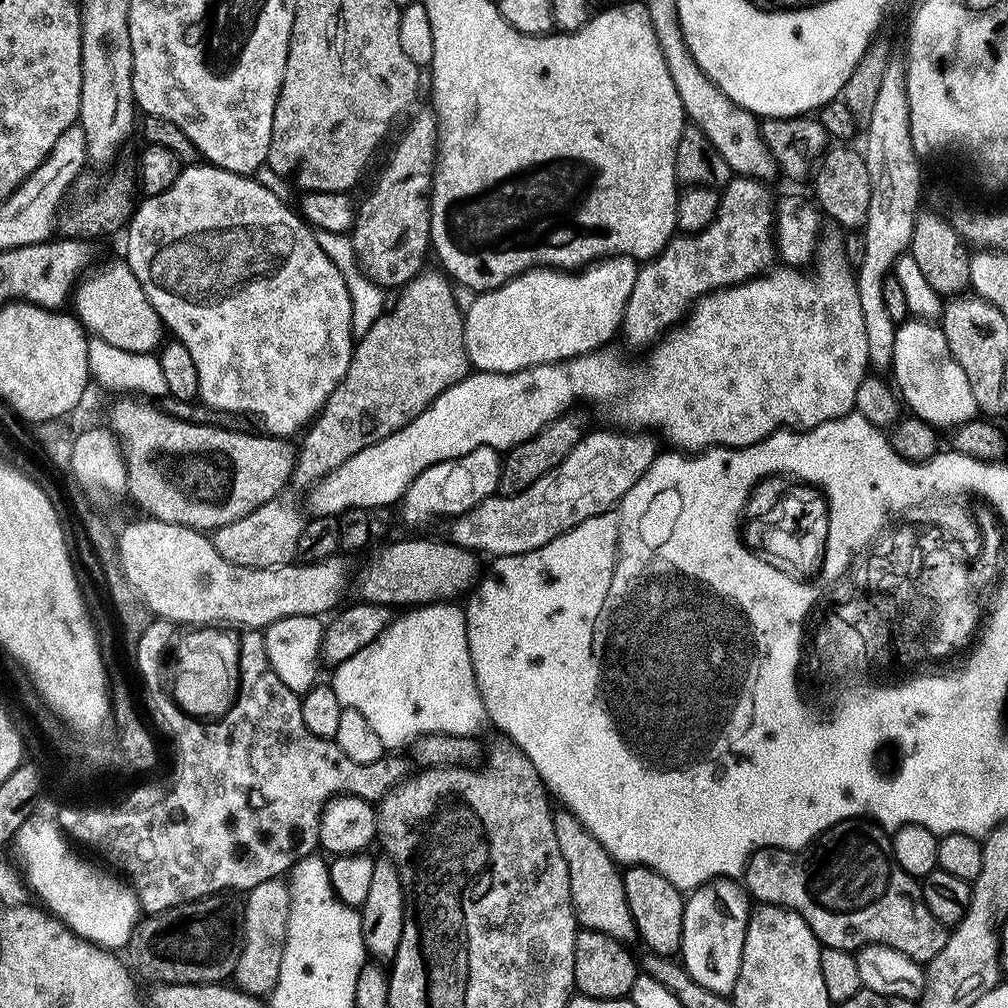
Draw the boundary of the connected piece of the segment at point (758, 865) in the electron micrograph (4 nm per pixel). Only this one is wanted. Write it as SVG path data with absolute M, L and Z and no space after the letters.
M845 822L843 824L835 824L833 828L828 829L823 836L819 837L818 845L807 849L806 854L800 850L791 848L760 848L757 852L748 858L747 864L744 866L742 873L742 884L746 889L747 895L753 901L760 904L773 904L779 908L788 908L791 912L797 912L802 919L808 923L810 930L814 930L816 939L821 945L826 948L845 948L848 952L855 953L864 945L872 943L888 944L890 947L897 948L902 954L908 955L910 958L919 961L927 962L933 960L938 954L938 950L942 950L942 946L946 946L950 935L949 929L940 920L934 918L934 914L930 914L930 906L926 906L926 898L922 898L922 890L920 889L921 881L917 877L906 874L906 870L898 867L891 869L892 873L884 880L884 856L886 860L886 848L880 845L880 840L872 832L867 832L863 828L863 823L860 822Z

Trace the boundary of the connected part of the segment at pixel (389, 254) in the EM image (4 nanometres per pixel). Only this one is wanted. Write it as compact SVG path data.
M431 110L420 112L408 124L408 129L400 136L388 165L380 172L372 193L358 204L356 225L350 237L356 251L357 262L361 271L379 284L384 290L399 290L411 282L414 277L425 271L424 259L430 256L430 214L432 213L432 173L436 170L438 151L438 129L436 114Z

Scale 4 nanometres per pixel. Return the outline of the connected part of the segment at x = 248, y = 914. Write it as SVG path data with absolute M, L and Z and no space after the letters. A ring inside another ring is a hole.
M277 878L247 889L246 896L248 900L243 901L244 949L234 973L234 980L249 994L256 988L261 988L268 994L275 988L282 966L284 943L288 940L288 915L292 906L292 893L289 885L283 879Z

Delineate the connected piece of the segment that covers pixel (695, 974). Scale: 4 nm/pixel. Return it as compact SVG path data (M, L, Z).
M732 878L709 880L685 899L679 955L684 969L692 975L694 982L706 986L706 990L711 992L731 993L742 966L749 915L749 897Z

